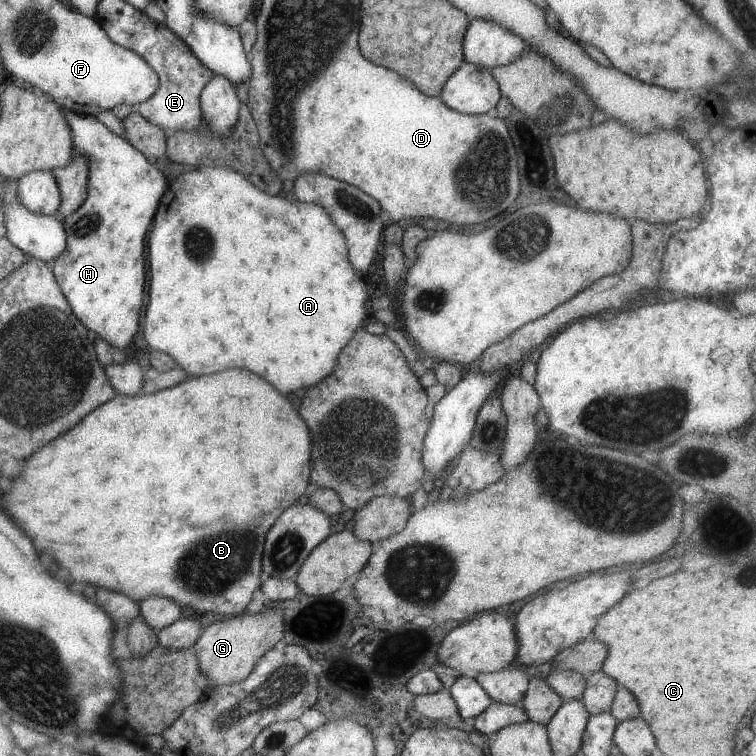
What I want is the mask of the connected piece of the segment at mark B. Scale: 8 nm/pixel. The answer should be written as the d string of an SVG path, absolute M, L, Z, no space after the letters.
M223 370L209 376L189 378L177 386L149 394L115 394L103 404L86 414L68 431L53 437L40 449L32 452L23 462L22 469L11 479L11 494L3 494L1 506L13 518L23 524L23 532L31 538L35 550L37 540L43 546L51 544L53 558L59 568L69 572L69 578L85 584L95 584L116 593L128 596L132 601L141 602L147 597L163 597L172 600L180 608L189 608L198 615L201 612L235 616L245 611L253 592L260 588L259 558L263 552L263 538L273 524L273 508L289 508L305 492L309 483L309 432L295 408L285 396L265 384L259 376L245 370Z

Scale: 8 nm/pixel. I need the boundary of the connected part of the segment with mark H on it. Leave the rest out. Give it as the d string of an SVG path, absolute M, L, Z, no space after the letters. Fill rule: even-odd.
M62 109L61 114L68 124L71 133L72 146L74 154L84 155L86 157L87 170L87 192L85 200L75 212L66 216L62 220L64 231L66 234L65 250L54 260L51 272L53 273L55 282L58 284L62 295L67 299L69 308L77 317L77 320L91 332L95 332L96 336L108 342L111 346L124 348L130 342L131 338L139 328L139 310L143 304L143 294L145 294L145 232L149 230L153 214L157 210L161 197L165 192L167 182L163 174L155 169L136 148L133 148L125 139L113 134L104 124L101 124L95 117L89 115L80 115L71 111Z

